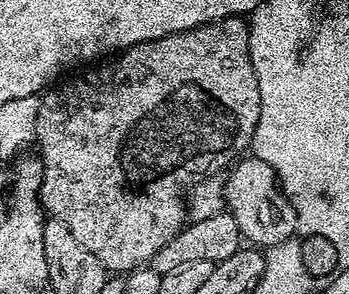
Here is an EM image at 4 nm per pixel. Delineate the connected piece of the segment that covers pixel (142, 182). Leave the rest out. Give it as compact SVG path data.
M229 16L208 22L204 26L196 26L192 30L184 30L180 34L168 34L152 42L140 42L119 51L113 58L97 66L87 68L90 68L87 72L82 72L71 80L63 79L41 93L36 114L36 148L42 157L40 199L43 209L53 219L64 222L64 226L72 230L75 238L92 254L96 254L96 258L100 258L107 273L125 274L149 265L150 259L164 246L168 246L172 238L176 238L176 234L187 223L188 189L196 178L217 173L222 168L221 164L233 165L242 154L238 152L250 148L250 139L254 136L256 122L260 118L260 86L256 82L256 70L252 70L250 61L250 26L243 17Z

